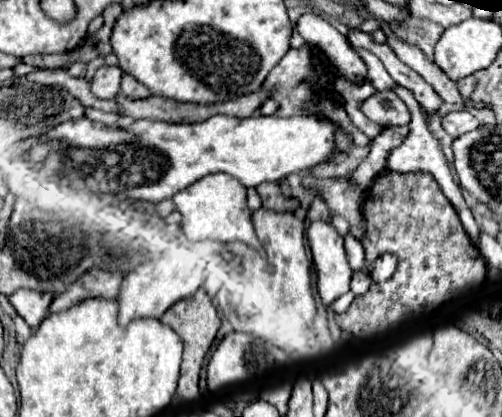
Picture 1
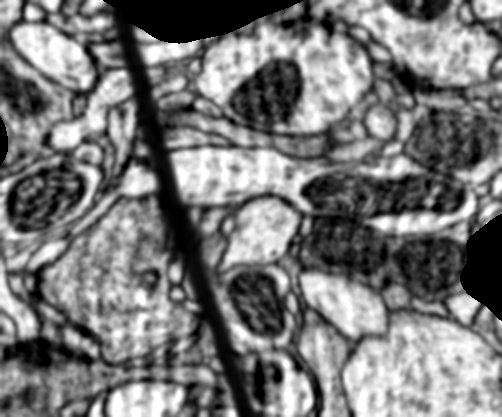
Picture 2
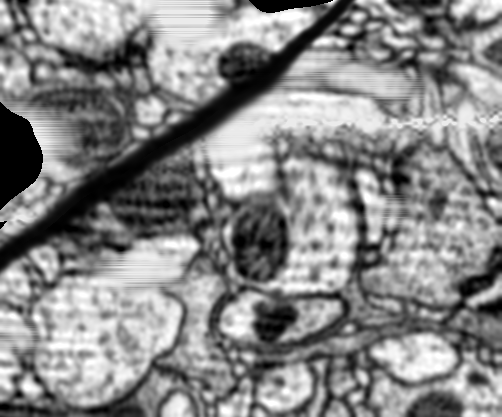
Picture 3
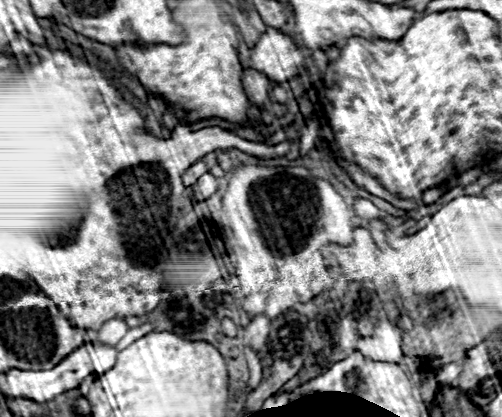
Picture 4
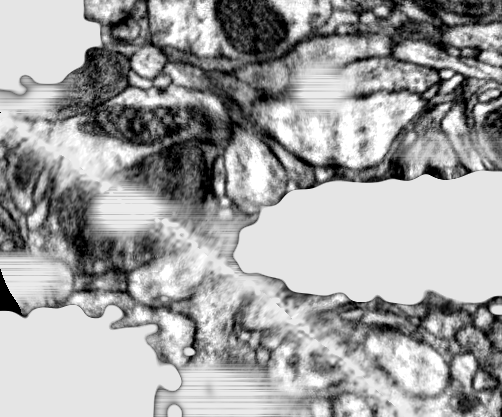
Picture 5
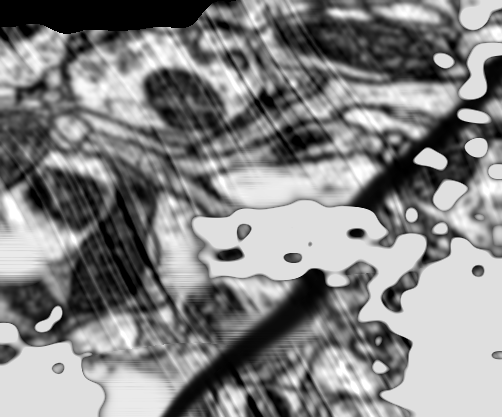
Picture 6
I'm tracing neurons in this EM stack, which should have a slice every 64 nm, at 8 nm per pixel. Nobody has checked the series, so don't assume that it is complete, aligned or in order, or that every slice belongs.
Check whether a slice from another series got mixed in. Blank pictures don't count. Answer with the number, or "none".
4

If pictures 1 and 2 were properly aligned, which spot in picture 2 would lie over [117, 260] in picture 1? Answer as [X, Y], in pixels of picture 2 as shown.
[368, 269]

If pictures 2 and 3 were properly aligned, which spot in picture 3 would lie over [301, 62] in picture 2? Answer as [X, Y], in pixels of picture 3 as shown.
[216, 54]

